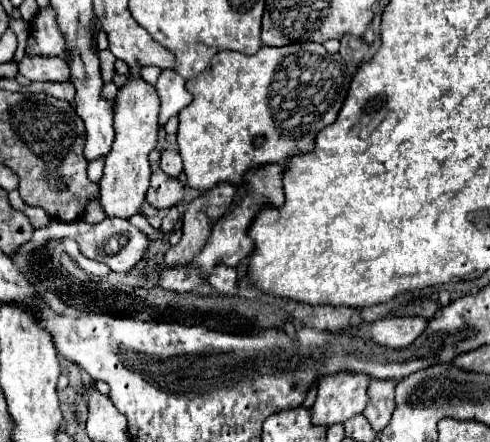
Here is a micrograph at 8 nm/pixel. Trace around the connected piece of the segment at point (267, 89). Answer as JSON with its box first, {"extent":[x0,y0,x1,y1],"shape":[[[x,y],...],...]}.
{"extent":[176,43,352,191],"shape":[[[290,43],[284,47],[264,45],[254,55],[218,51],[198,77],[186,81],[186,89],[194,99],[178,115],[180,127],[176,135],[188,185],[202,191],[212,189],[220,181],[238,185],[244,173],[252,167],[284,163],[290,155],[310,151],[318,131],[334,123],[346,99],[350,81],[352,73],[348,71],[340,53],[332,55],[320,43]]]}

